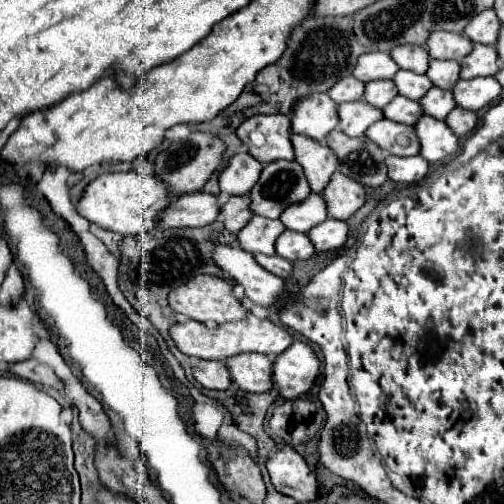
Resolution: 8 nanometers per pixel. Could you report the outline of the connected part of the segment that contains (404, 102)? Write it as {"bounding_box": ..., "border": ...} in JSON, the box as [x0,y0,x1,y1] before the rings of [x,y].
{"bounding_box":[383,96,421,124],"border":[[[395,96],[385,108],[383,108],[383,116],[387,120],[399,122],[399,124],[413,124],[417,122],[417,118],[421,118],[421,106],[419,102],[413,102],[409,98],[403,96]]]}

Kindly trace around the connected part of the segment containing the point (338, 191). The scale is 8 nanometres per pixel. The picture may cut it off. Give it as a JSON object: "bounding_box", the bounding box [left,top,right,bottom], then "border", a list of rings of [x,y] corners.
{"bounding_box":[323,172,365,220],"border":[[[335,172],[323,190],[327,214],[335,220],[349,220],[365,202],[365,186]]]}

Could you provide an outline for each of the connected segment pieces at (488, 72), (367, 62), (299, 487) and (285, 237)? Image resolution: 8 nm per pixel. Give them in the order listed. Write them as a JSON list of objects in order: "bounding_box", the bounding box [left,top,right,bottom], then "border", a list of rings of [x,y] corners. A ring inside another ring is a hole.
[{"bounding_box":[461,44,499,78],"border":[[[475,44],[471,54],[461,60],[461,78],[479,78],[479,76],[495,76],[499,70],[497,50],[493,46]]]},{"bounding_box":[353,52,399,82],"border":[[[369,52],[369,54],[359,56],[353,76],[361,82],[371,82],[371,80],[393,78],[397,70],[399,66],[391,60],[387,52]]]},{"bounding_box":[267,446,319,502],"border":[[[283,446],[267,458],[267,470],[277,492],[295,498],[297,502],[309,502],[319,496],[317,478],[307,468],[307,462],[291,446]]]},{"bounding_box":[275,230,315,262],"border":[[[285,230],[277,242],[275,242],[275,250],[281,258],[289,258],[289,262],[295,262],[295,260],[307,260],[313,256],[315,248],[309,240],[307,234],[299,234],[299,232],[293,232],[293,230]]]}]

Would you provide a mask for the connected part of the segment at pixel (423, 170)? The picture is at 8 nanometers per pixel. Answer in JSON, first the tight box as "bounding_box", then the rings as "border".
{"bounding_box":[385,156,429,184],"border":[[[387,156],[385,164],[389,170],[389,178],[393,182],[405,182],[405,184],[413,184],[413,182],[423,180],[429,170],[429,164],[421,156],[409,156],[409,158]]]}

